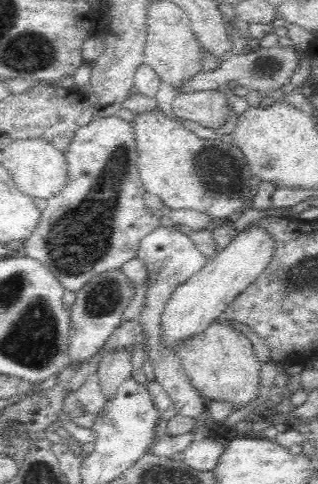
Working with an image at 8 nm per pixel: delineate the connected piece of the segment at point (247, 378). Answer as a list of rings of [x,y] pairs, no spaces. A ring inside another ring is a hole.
[[[221,319],[209,325],[202,334],[185,342],[177,357],[206,402],[225,402],[233,411],[237,411],[266,393],[261,379],[263,363],[257,360],[250,341],[233,327],[221,324]]]

